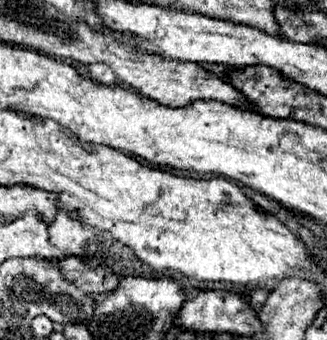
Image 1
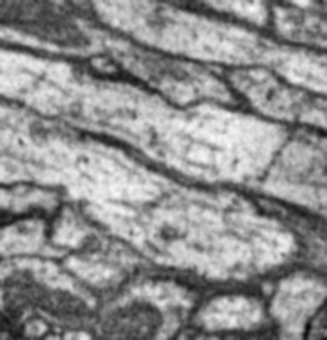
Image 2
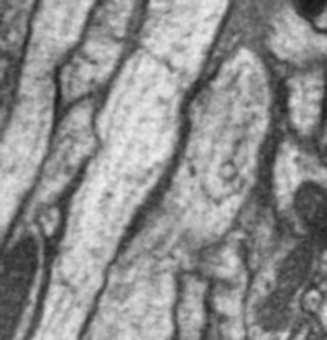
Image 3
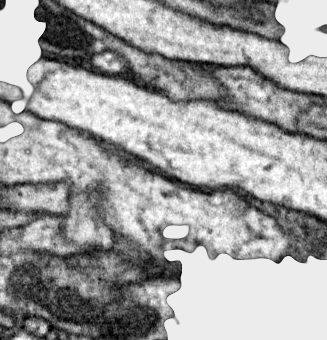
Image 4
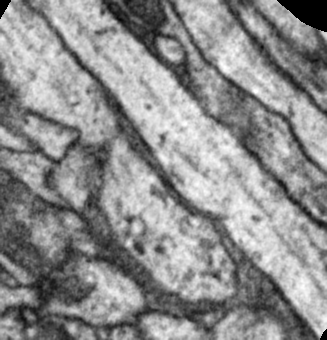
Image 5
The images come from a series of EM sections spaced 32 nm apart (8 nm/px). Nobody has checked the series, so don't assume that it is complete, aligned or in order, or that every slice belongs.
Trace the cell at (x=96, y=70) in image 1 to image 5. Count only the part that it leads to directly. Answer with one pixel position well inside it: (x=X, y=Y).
(x=171, y=52)

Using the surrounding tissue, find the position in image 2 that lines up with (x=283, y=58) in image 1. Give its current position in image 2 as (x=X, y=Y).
(x=283, y=61)

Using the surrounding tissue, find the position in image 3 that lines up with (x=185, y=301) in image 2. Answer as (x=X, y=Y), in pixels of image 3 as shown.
(x=291, y=156)

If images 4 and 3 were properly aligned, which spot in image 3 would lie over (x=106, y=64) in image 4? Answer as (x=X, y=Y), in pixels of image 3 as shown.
(x=51, y=221)

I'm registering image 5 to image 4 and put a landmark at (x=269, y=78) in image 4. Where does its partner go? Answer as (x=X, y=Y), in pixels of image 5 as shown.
(x=300, y=141)

